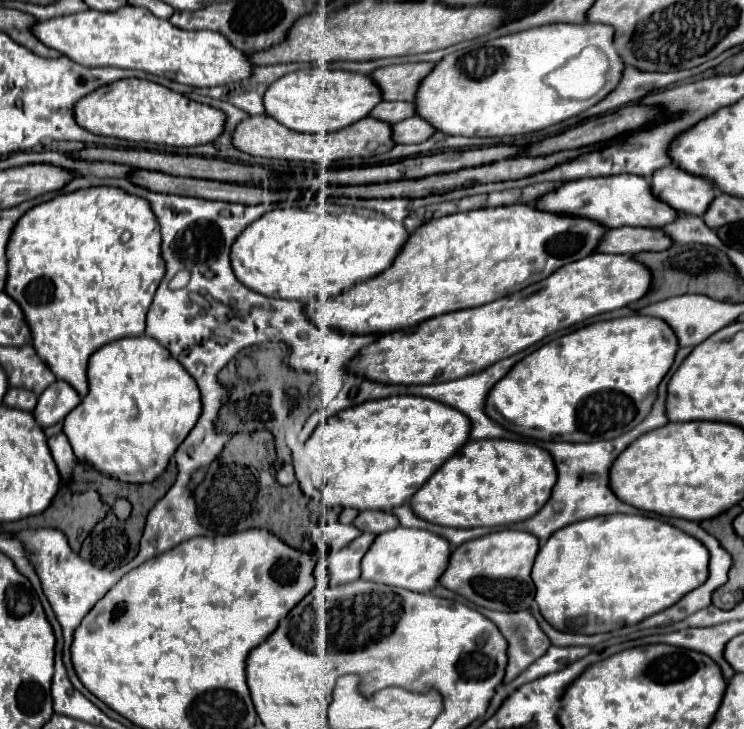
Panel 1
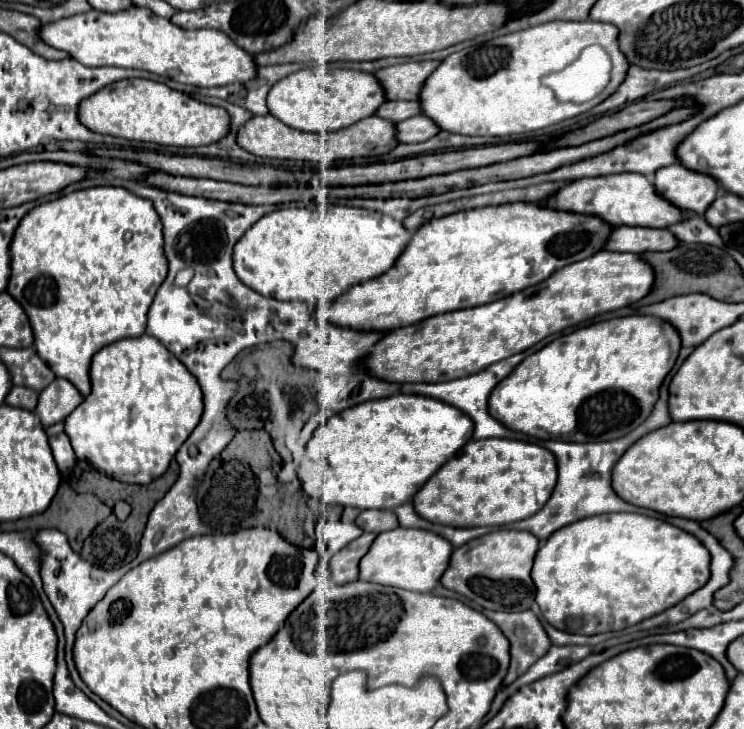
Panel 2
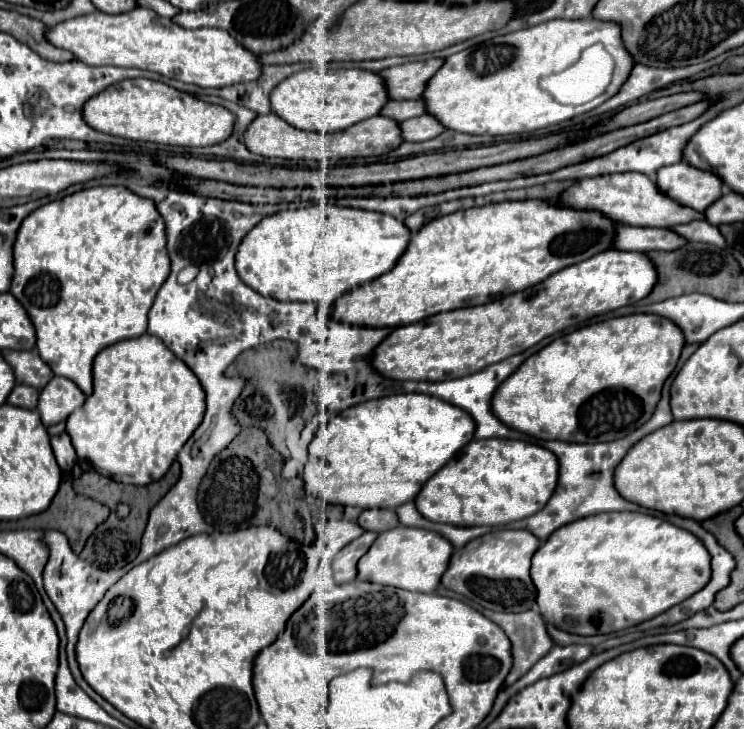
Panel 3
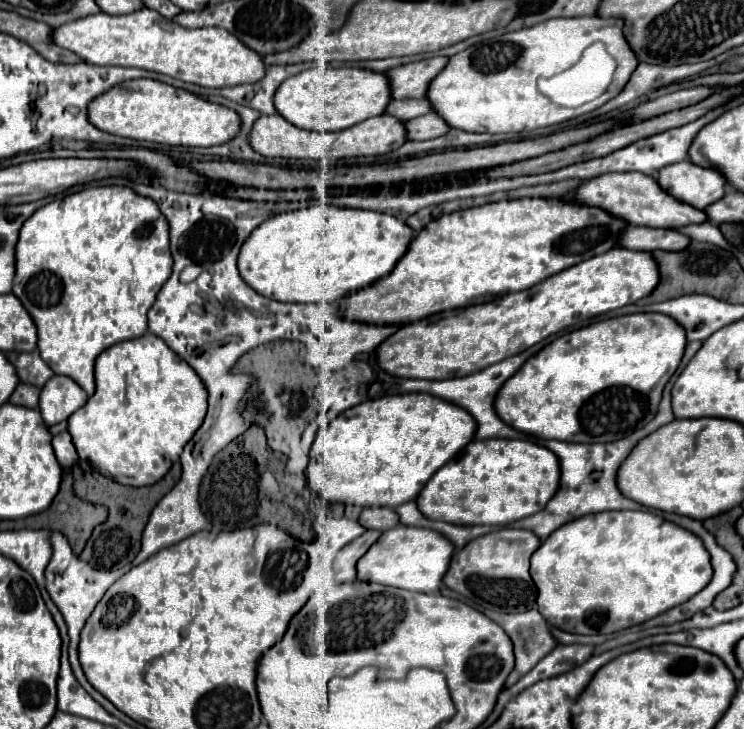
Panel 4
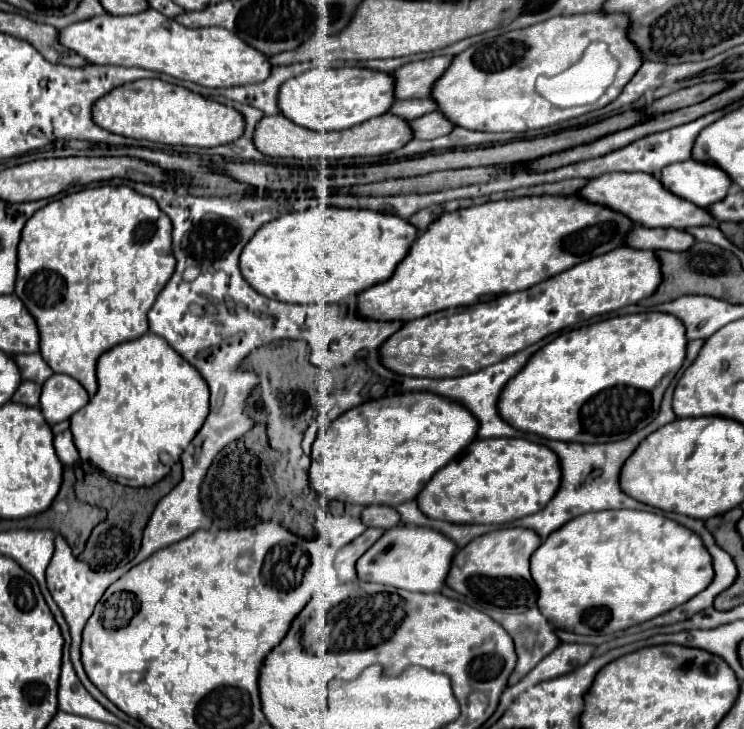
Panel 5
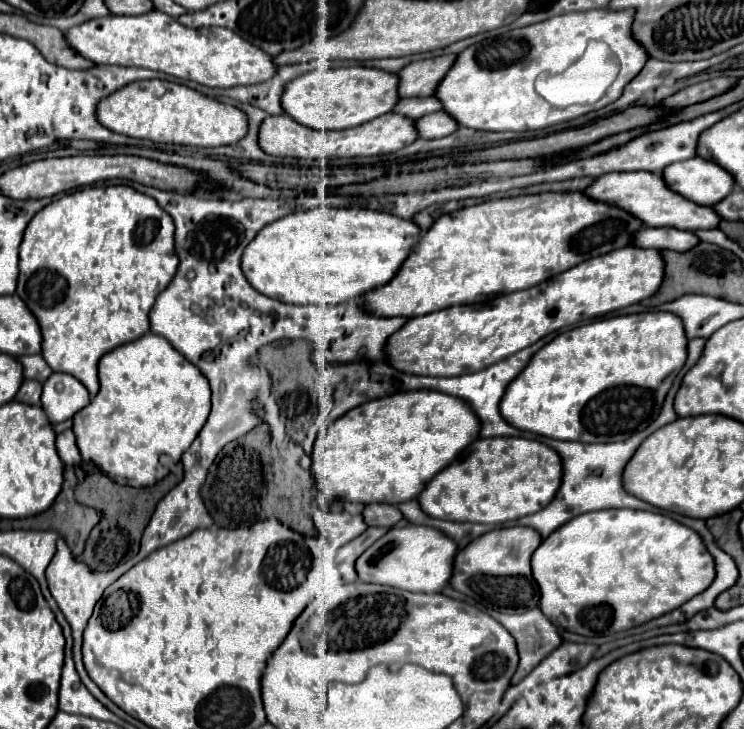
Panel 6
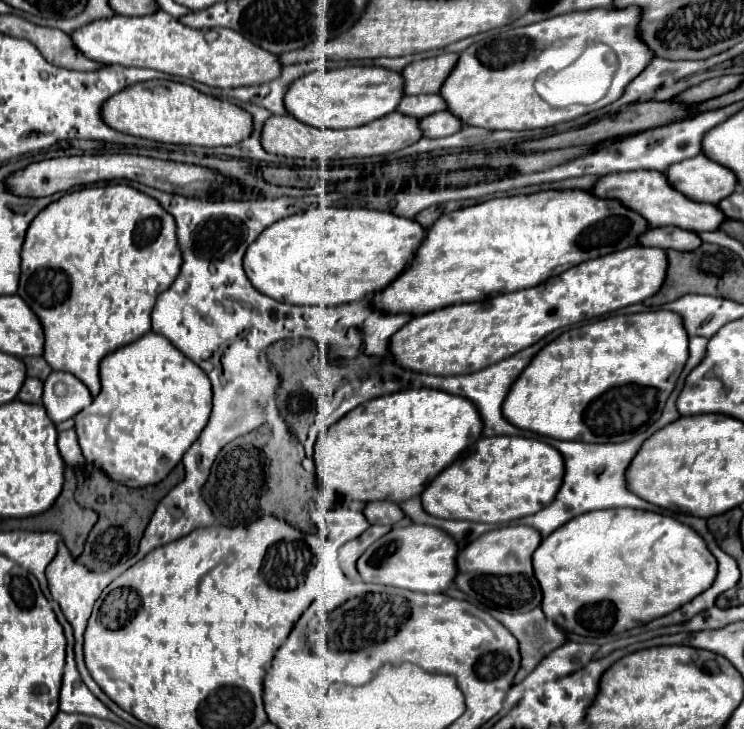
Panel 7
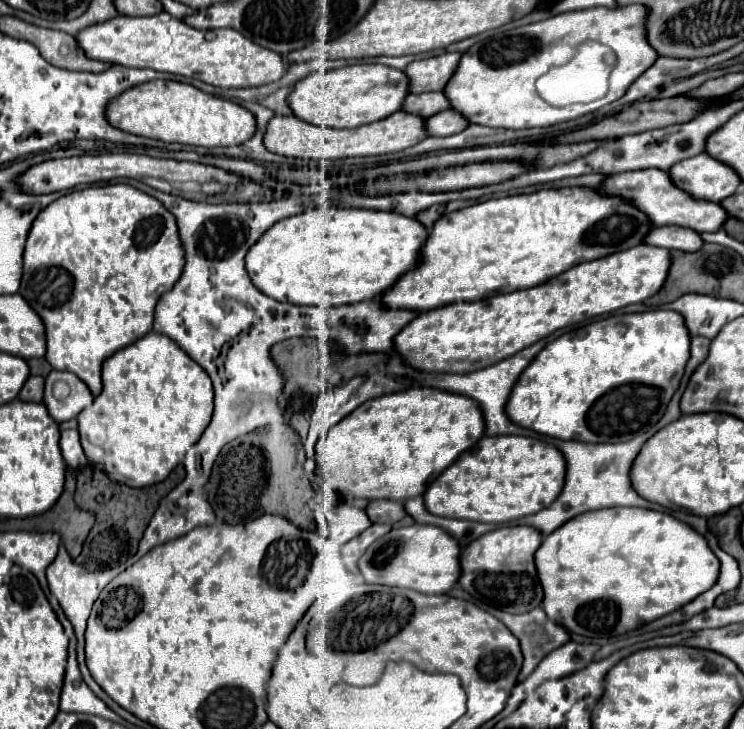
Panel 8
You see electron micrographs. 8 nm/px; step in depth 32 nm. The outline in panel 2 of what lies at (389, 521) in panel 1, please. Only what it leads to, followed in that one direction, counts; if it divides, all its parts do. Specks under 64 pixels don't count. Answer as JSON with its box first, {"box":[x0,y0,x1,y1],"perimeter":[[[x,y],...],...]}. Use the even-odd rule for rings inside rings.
{"box":[356,510,398,532],"perimeter":[[[362,510],[360,516],[356,518],[356,524],[364,530],[364,532],[386,532],[398,526],[398,518],[392,510]]]}

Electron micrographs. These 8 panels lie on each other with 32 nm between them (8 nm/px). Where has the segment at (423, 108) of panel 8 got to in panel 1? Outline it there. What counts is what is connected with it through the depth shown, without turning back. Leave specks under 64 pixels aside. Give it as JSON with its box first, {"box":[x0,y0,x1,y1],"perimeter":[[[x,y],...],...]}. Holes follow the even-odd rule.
{"box":[368,102,416,124],"perimeter":[[[382,102],[368,116],[384,120],[386,124],[396,124],[400,120],[406,120],[406,118],[414,116],[414,114],[416,114],[416,110],[414,110],[412,102]]]}

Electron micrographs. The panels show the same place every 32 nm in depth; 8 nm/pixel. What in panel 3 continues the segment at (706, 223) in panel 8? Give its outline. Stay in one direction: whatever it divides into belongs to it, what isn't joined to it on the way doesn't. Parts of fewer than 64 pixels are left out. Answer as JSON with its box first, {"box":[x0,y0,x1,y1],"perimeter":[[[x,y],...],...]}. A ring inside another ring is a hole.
{"box":[556,172,704,228],"perimeter":[[[636,172],[606,174],[598,178],[578,180],[558,196],[556,204],[568,206],[568,208],[596,208],[596,212],[604,212],[610,220],[616,220],[618,224],[628,224],[628,226],[672,228],[676,224],[686,224],[686,222],[704,218],[692,208],[680,206],[668,196],[664,196],[648,176],[636,174]]]}

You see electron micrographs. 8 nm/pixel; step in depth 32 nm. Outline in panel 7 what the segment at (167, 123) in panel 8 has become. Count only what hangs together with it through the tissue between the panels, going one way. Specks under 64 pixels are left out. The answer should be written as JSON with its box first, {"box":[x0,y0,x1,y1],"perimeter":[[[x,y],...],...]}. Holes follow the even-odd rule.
{"box":[100,80,252,146],"perimeter":[[[148,80],[116,92],[112,100],[100,108],[104,124],[138,138],[148,138],[164,144],[186,144],[186,146],[234,146],[248,138],[252,132],[252,116],[236,104],[216,100],[198,92],[192,86],[170,82],[170,80]]]}

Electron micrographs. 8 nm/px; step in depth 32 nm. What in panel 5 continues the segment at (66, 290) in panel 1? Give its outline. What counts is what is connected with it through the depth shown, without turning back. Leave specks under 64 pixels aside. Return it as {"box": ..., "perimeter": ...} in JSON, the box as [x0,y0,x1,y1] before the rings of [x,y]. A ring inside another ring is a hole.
{"box":[14,186,176,396],"perimeter":[[[96,186],[96,188],[84,188],[80,192],[68,194],[60,200],[54,200],[50,204],[46,204],[44,208],[40,208],[24,226],[22,230],[22,238],[18,244],[18,276],[16,276],[16,284],[14,284],[14,294],[24,302],[24,306],[28,308],[28,312],[34,316],[36,324],[38,324],[38,332],[40,332],[40,354],[44,356],[46,364],[56,372],[56,374],[68,374],[74,380],[78,380],[84,390],[88,392],[88,396],[96,394],[96,360],[100,358],[100,354],[104,354],[106,350],[110,350],[116,344],[128,342],[132,338],[140,338],[142,334],[148,332],[148,320],[146,314],[152,308],[156,296],[160,294],[160,290],[164,288],[166,280],[172,276],[176,266],[176,260],[172,256],[172,224],[170,218],[158,208],[158,204],[148,198],[138,194],[136,190],[128,188],[128,186]]]}

